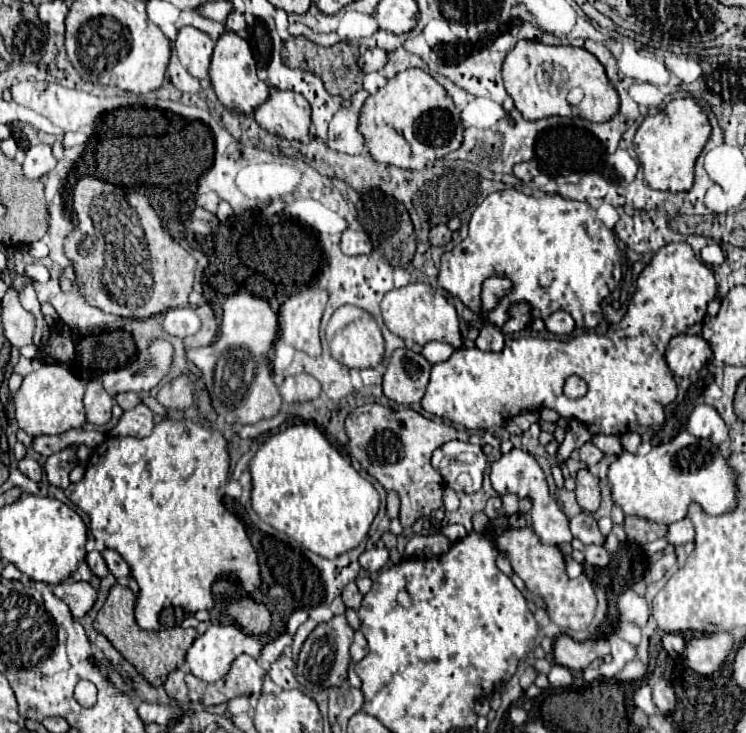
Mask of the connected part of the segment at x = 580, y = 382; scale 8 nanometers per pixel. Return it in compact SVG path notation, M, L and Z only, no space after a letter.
M573 375L566 380L563 392L565 395L577 395L578 387L582 387L582 393L584 393L585 395L587 392L586 382L583 379L579 378L579 376Z

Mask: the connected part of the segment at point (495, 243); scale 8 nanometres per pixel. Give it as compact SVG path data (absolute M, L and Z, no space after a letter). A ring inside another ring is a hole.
M515 188L489 194L471 214L469 236L453 250L441 256L439 286L445 288L449 294L457 296L467 308L475 312L475 308L481 302L481 282L491 274L505 274L513 280L513 294L505 296L497 304L497 308L487 314L487 318L497 328L501 328L507 322L509 306L521 302L529 304L537 318L545 320L551 312L565 310L573 316L577 328L595 328L601 320L603 298L607 298L621 280L621 252L615 238L615 227L613 230L605 228L605 224L595 216L597 209L593 209L589 204L569 200L559 194L535 198Z

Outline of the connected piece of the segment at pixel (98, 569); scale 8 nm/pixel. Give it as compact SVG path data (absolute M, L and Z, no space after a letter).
M89 552L89 554L87 554L87 564L89 564L91 572L93 572L97 578L105 578L105 576L109 574L107 564L105 564L101 552Z

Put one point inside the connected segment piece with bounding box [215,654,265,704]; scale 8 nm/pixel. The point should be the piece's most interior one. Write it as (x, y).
(244, 678)

